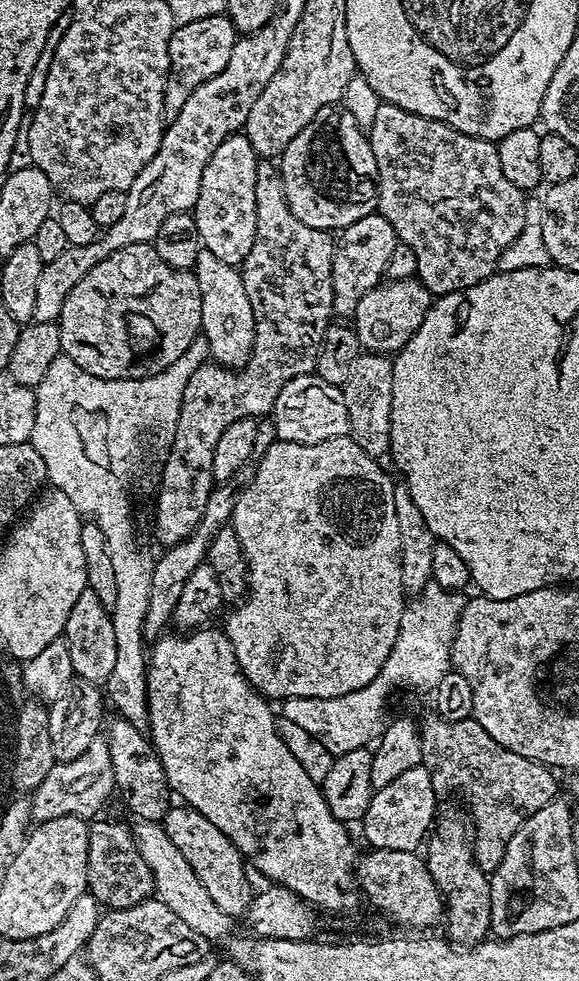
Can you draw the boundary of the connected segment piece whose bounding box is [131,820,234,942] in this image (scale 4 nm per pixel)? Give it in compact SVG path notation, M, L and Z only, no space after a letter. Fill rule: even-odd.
M142 820L133 823L131 829L142 858L146 858L146 862L150 866L150 874L154 874L155 899L170 906L170 910L174 910L174 914L178 914L178 918L182 918L182 922L186 922L186 926L191 926L197 934L202 934L202 938L206 938L210 942L226 939L232 932L233 917L224 913L214 903L214 898L210 898L210 894L206 894L206 886L202 886L198 874L194 874L194 870L190 870L190 862L186 862L186 858L182 858L182 850L178 850L178 846L174 846L174 842L170 842L163 823L155 820Z

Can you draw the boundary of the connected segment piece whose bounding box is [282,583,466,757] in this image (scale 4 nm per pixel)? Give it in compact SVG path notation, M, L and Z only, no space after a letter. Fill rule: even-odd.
M430 583L416 596L411 597L404 605L402 622L398 626L398 638L394 638L394 650L390 650L390 658L378 670L374 682L362 686L362 690L354 690L350 694L342 694L338 698L290 698L283 701L282 708L284 720L294 722L296 726L302 726L306 734L312 735L334 757L346 754L350 750L368 748L373 742L379 740L386 727L388 715L388 699L392 692L399 688L417 688L420 692L431 693L441 682L442 678L452 668L452 647L454 646L454 634L458 630L460 615L464 609L466 600L460 592L448 592L442 586Z

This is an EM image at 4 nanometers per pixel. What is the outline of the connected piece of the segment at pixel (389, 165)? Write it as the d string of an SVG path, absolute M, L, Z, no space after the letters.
M380 103L374 122L368 129L368 141L374 150L374 162L378 162L378 198L376 207L380 215L394 226L394 234L399 243L410 246L414 250L414 256L418 258L416 276L426 286L426 290L432 292L433 297L445 296L451 292L461 292L478 282L482 282L487 276L497 271L498 258L522 234L522 226L526 222L526 192L525 189L514 186L514 182L508 181L506 174L502 174L502 162L498 162L498 150L491 140L483 140L470 134L462 134L454 130L446 122L438 122L434 118L426 118L422 114L414 114L410 110L402 110L402 106Z

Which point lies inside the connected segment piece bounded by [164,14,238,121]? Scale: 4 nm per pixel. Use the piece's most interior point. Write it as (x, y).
(198, 50)

